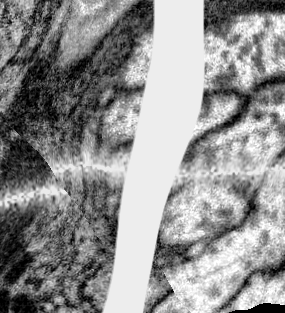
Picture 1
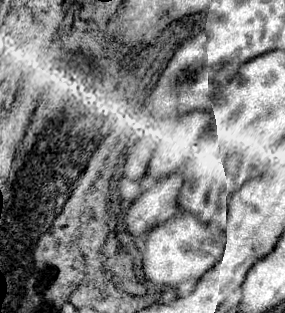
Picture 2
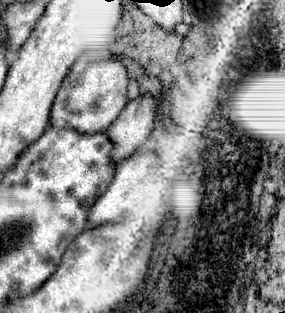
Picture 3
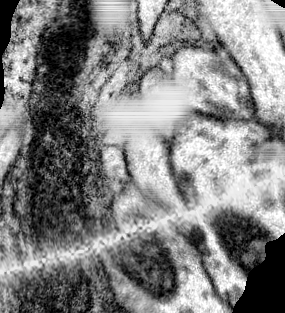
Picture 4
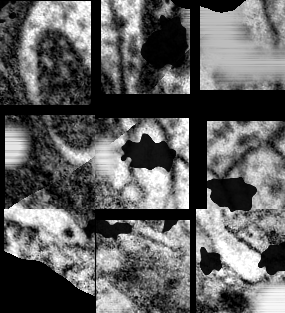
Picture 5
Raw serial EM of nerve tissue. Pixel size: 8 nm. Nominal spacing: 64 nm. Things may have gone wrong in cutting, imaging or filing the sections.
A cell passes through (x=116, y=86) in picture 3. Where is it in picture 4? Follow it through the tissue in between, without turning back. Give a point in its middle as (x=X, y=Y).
(x=209, y=85)

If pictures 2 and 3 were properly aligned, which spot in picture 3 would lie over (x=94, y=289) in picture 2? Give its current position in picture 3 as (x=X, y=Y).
(x=162, y=37)

